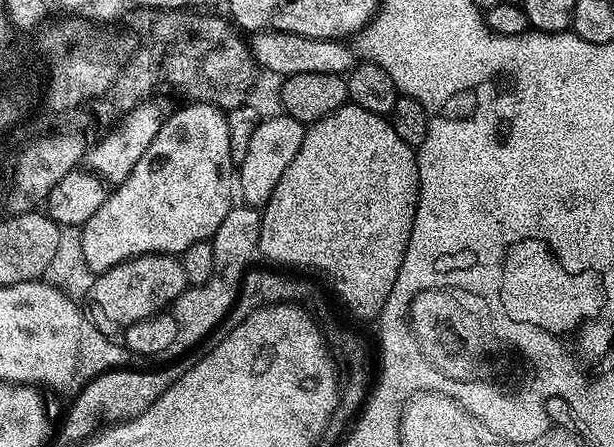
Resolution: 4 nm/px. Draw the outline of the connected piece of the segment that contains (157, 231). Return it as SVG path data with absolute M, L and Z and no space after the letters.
M198 101L185 106L162 122L159 133L155 133L155 141L147 145L147 153L139 157L127 181L116 184L106 194L103 205L95 209L95 217L80 228L84 260L92 272L107 271L140 255L180 256L191 245L204 239L212 240L219 225L223 225L223 217L235 206L235 164L231 157L226 112Z

